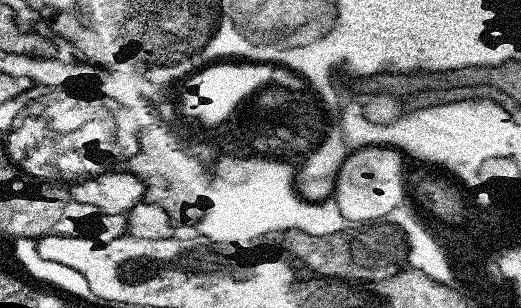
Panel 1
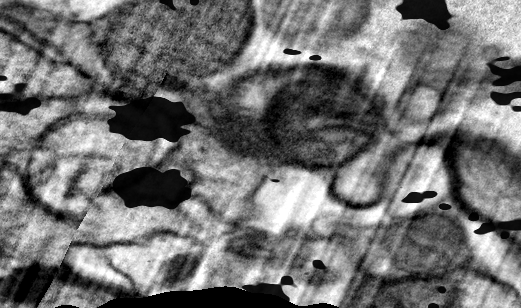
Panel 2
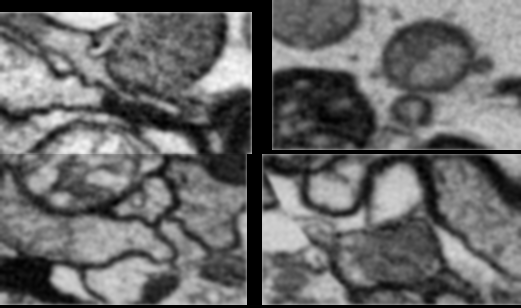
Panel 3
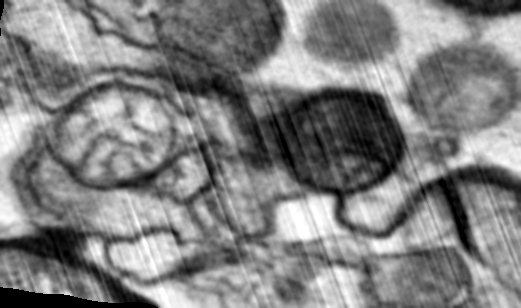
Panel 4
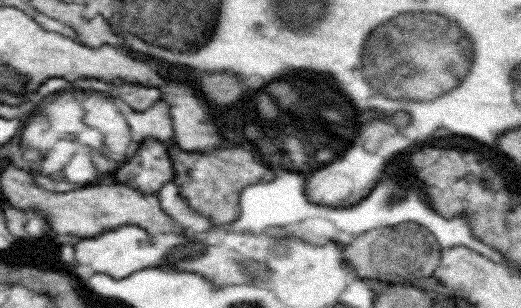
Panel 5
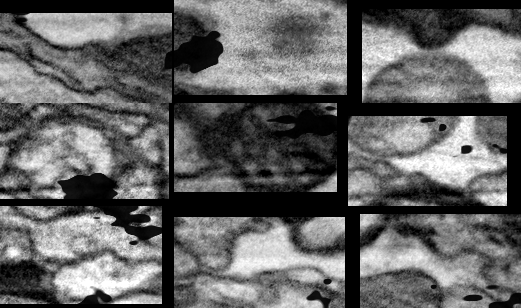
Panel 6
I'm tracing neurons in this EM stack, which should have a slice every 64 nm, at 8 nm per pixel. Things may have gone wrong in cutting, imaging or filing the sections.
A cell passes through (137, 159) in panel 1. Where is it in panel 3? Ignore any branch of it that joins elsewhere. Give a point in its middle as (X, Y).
(206, 206)

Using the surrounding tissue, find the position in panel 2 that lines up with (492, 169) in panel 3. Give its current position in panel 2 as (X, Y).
(516, 154)

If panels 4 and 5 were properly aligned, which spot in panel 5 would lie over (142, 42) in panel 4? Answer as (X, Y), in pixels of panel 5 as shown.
(91, 42)

